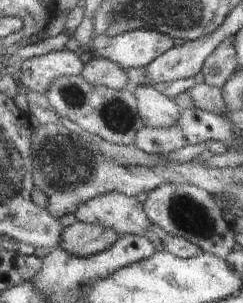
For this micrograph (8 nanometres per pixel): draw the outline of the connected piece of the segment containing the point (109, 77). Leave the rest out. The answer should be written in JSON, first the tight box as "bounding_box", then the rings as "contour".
{"bounding_box":[83,57,133,89],"contour":[[[101,57],[91,58],[86,64],[83,79],[91,85],[107,86],[111,89],[125,89],[133,87],[129,78],[121,72],[121,66],[111,60]]]}

